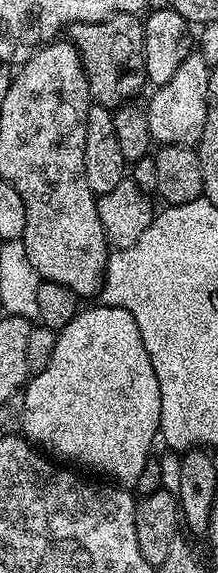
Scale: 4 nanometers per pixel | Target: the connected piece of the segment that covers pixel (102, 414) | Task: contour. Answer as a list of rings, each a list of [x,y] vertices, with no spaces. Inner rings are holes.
[[[95,303],[92,309],[80,308],[79,314],[64,329],[58,330],[53,347],[53,359],[49,359],[46,367],[27,381],[21,396],[23,398],[22,432],[28,441],[38,446],[40,450],[46,451],[48,454],[56,453],[56,455],[51,455],[56,458],[64,457],[65,460],[72,461],[72,463],[67,462],[72,466],[83,471],[90,471],[100,478],[110,479],[120,487],[135,486],[137,479],[140,478],[141,471],[145,468],[146,461],[153,455],[151,444],[157,441],[159,437],[161,387],[157,387],[157,374],[153,371],[153,363],[149,363],[149,351],[145,351],[145,343],[141,343],[141,331],[137,331],[137,319],[133,319],[133,315],[129,311],[102,303]]]

